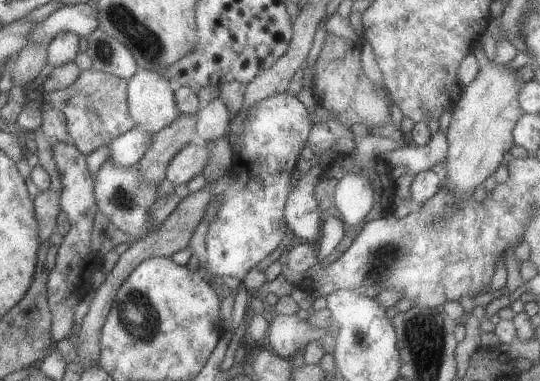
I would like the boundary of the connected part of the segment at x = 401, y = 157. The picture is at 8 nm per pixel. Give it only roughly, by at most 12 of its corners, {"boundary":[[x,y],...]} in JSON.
{"boundary":[[446,135],[397,147],[384,158],[415,174],[443,164]]}

